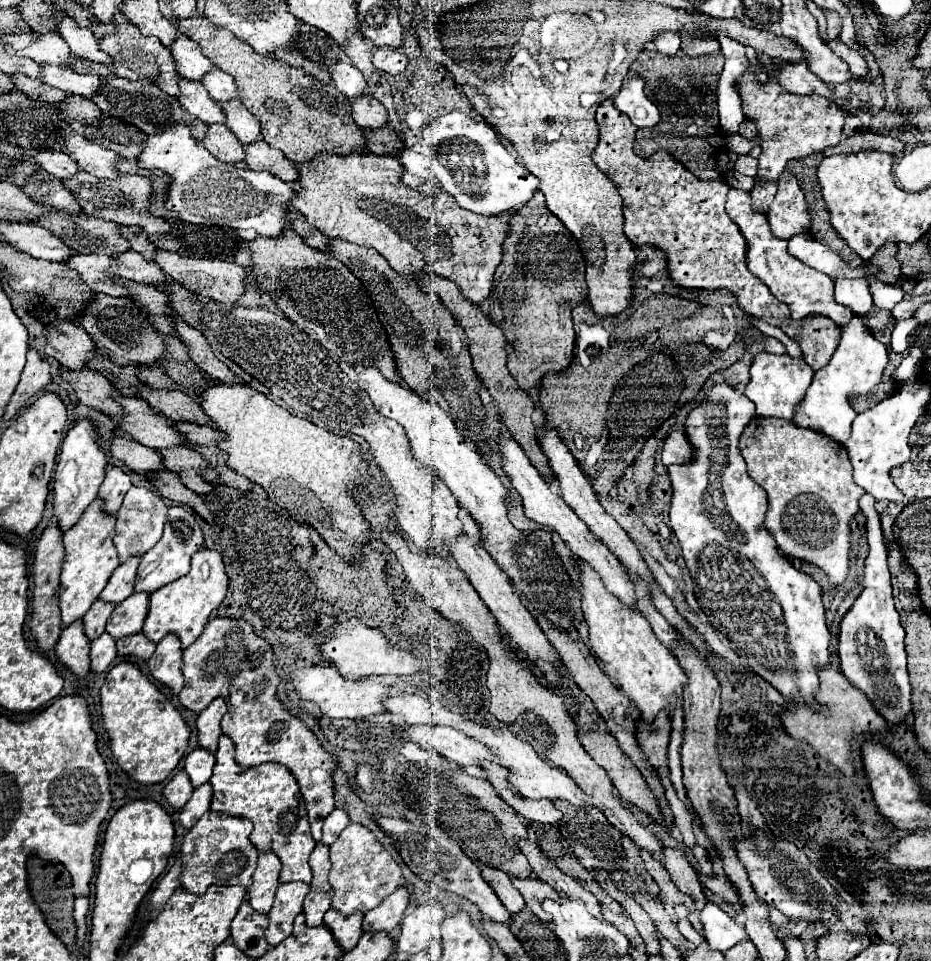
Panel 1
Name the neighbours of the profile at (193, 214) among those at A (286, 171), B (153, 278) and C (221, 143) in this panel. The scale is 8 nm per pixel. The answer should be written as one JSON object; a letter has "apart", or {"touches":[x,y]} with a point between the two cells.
{"A":{"touches":[265,171]},"B":"apart","C":{"touches":[215,156]}}

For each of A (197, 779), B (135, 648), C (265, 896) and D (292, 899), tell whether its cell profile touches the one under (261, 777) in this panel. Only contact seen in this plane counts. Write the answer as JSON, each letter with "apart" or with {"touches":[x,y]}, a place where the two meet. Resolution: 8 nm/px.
{"A":{"touches":[213,767]},"B":"apart","C":{"touches":[277,858]},"D":{"touches":[295,881]}}

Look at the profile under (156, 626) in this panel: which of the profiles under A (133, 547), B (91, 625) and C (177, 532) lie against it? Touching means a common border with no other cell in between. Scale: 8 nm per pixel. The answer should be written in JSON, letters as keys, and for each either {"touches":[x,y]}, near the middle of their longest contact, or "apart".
{"A":"apart","B":"apart","C":{"touches":[180,576]}}

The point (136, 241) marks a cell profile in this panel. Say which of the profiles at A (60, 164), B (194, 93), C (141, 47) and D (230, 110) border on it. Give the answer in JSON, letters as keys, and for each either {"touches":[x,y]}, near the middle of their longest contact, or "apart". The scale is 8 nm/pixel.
{"A":"apart","B":"apart","C":"apart","D":"apart"}

